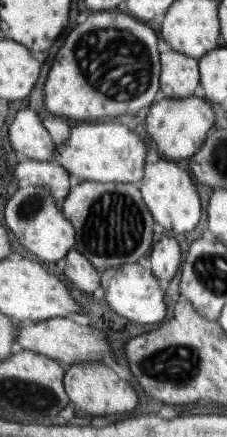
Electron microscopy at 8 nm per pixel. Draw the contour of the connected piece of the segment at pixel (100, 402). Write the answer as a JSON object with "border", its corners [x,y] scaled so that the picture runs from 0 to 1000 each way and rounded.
{"border":[[[339,831],[286,838],[286,890],[308,899],[313,920],[410,952],[467,952],[507,943],[586,938],[604,929],[604,902],[533,870],[480,838],[454,831]]]}

